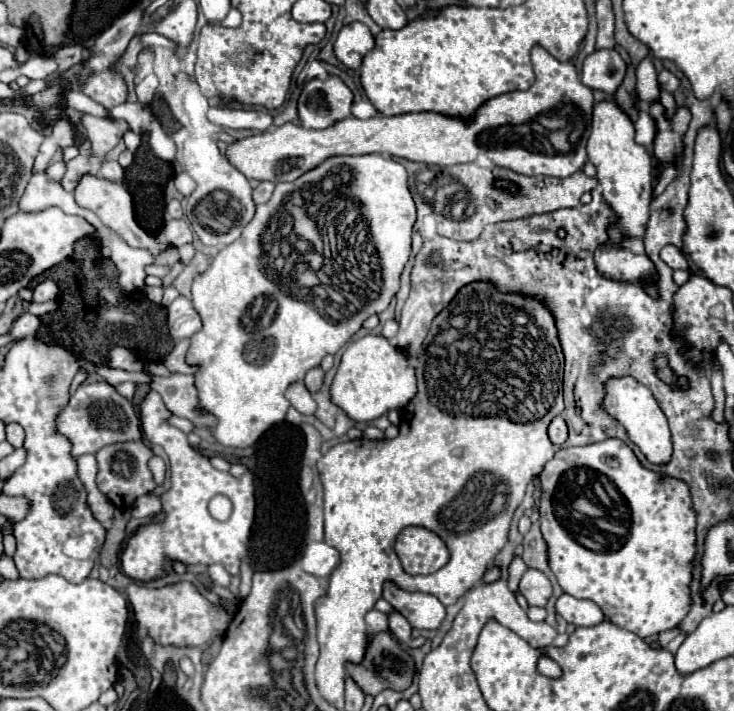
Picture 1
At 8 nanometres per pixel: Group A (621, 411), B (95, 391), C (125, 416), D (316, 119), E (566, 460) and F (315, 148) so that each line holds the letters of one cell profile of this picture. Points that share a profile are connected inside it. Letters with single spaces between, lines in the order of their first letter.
A
B C
D
E
F

